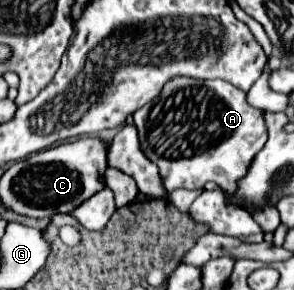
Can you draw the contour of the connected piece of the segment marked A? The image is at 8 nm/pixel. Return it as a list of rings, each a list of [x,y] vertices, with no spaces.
[[[192,77],[170,79],[154,101],[146,103],[142,109],[134,113],[134,125],[138,129],[142,151],[160,169],[160,179],[166,189],[164,197],[168,197],[174,189],[202,189],[208,181],[214,181],[224,191],[232,193],[236,181],[246,175],[250,161],[268,139],[262,111],[250,107],[246,103],[246,93],[222,79],[212,81],[200,81]]]

